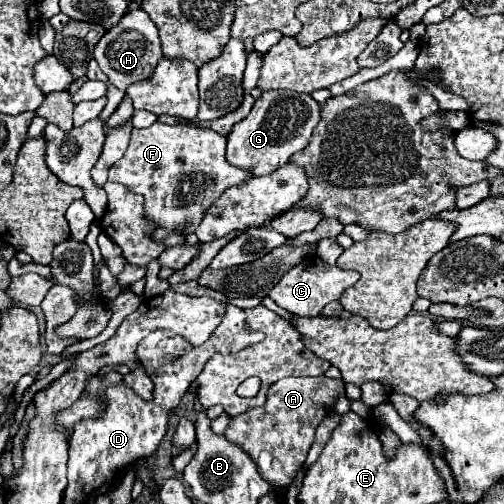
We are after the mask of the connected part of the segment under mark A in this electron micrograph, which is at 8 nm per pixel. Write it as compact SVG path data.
M324 375L280 379L268 389L266 405L232 417L224 435L238 443L246 453L250 453L258 465L260 475L274 489L290 485L302 467L302 461L306 461L306 453L314 441L316 427L334 409L334 403L340 395L344 395L342 379L328 379Z

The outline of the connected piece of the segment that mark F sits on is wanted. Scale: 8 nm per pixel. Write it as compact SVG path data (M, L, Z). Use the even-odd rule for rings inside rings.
M154 123L146 129L132 129L130 145L124 153L122 159L118 159L110 171L108 179L120 185L126 185L134 193L142 193L144 199L144 215L148 221L152 221L156 227L166 227L170 233L180 233L180 235L190 235L196 231L198 223L204 219L208 209L214 205L214 201L234 185L242 185L254 175L246 169L234 167L226 161L226 137L212 131L212 129L202 129L190 123L178 123L178 125L164 125L164 123Z

